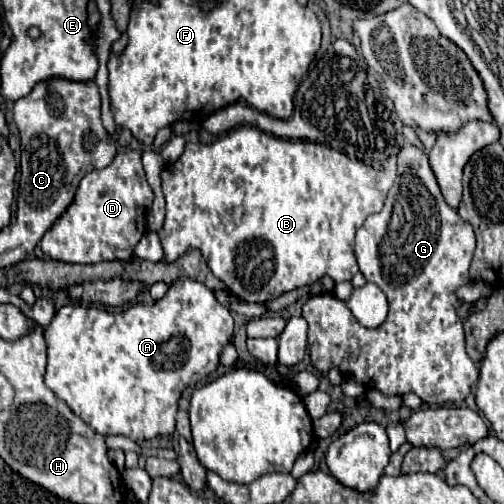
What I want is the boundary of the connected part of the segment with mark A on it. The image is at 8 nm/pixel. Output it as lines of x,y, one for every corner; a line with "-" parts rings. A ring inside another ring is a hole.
178,278
164,298
152,304
130,304
120,312
66,304
46,328
48,364
44,382
56,398
66,402
96,432
127,436
135,442
150,440
174,432
180,394
218,368
220,352
230,342
232,332
234,320
230,310
216,300
210,288
190,278

